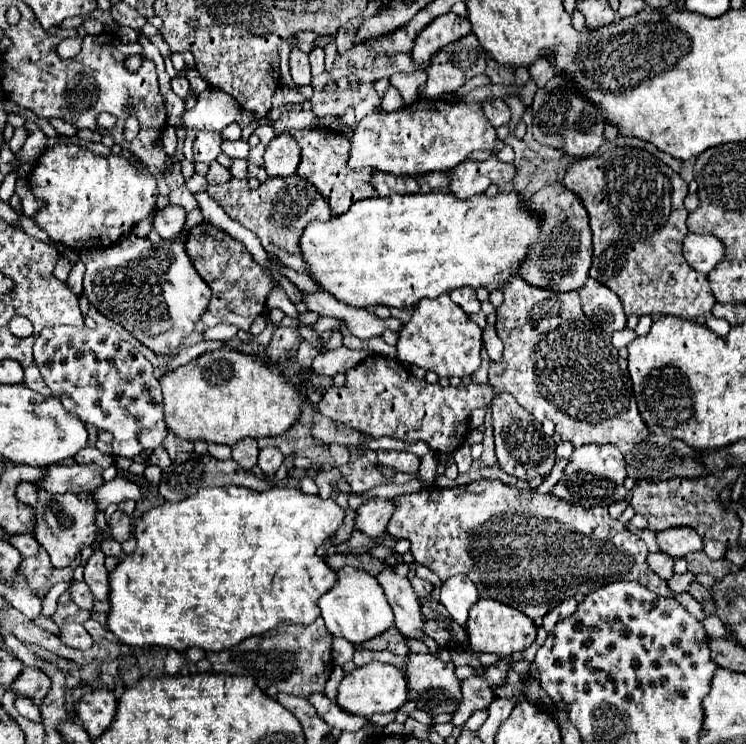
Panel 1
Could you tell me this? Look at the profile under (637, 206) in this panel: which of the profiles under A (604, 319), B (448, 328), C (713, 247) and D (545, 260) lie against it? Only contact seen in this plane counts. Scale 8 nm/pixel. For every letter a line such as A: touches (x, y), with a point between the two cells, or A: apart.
A: touches (612, 291)
B: apart
C: touches (686, 260)
D: touches (588, 223)

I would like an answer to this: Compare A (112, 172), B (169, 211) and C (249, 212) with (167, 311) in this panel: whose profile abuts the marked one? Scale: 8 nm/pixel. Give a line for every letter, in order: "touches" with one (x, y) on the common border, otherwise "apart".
A: touches (105, 246)
B: touches (171, 239)
C: apart

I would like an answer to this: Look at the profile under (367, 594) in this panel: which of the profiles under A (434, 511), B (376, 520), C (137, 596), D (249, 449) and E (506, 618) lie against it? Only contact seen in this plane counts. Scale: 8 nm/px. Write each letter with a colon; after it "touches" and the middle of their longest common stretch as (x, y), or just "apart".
A: apart
B: apart
C: touches (325, 593)
D: apart
E: apart

